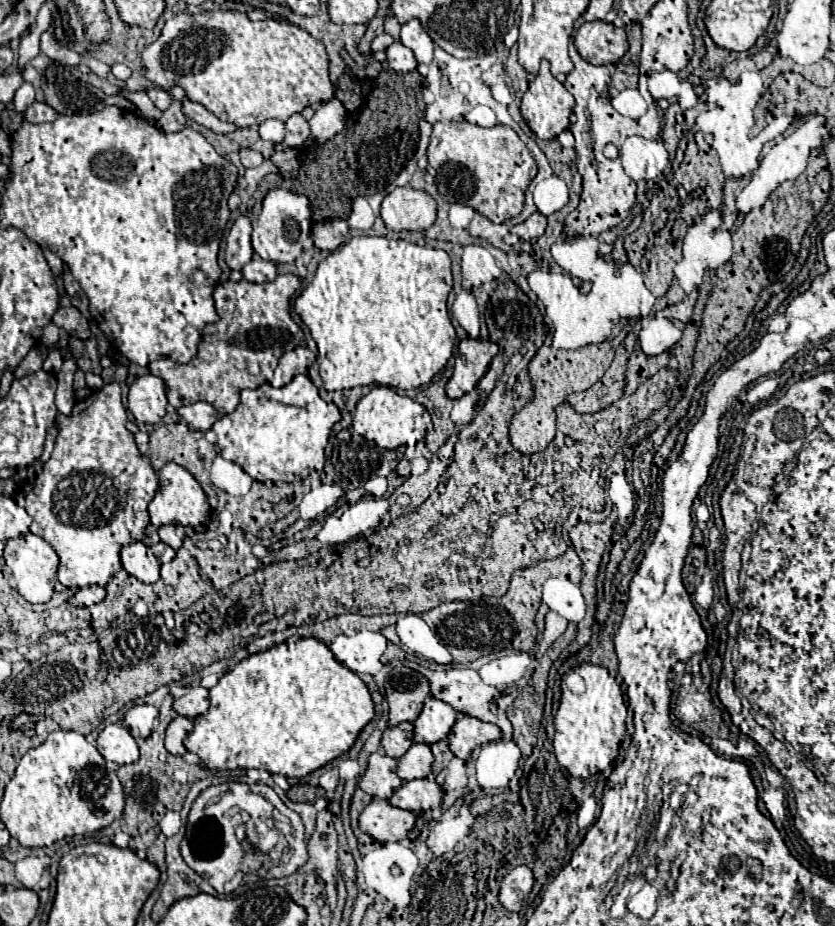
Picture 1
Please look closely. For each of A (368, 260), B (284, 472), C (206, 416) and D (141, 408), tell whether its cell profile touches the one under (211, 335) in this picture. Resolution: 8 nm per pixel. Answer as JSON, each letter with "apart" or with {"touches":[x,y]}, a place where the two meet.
{"A":{"touches":[293,299]},"B":{"touches":[240,396]},"C":{"touches":[201,401]},"D":{"touches":[165,385]}}

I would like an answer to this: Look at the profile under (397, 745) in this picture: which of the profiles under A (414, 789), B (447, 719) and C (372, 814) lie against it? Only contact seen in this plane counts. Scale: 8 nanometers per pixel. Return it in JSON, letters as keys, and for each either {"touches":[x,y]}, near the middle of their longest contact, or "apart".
{"A":"apart","B":{"touches":[412,732]},"C":"apart"}

